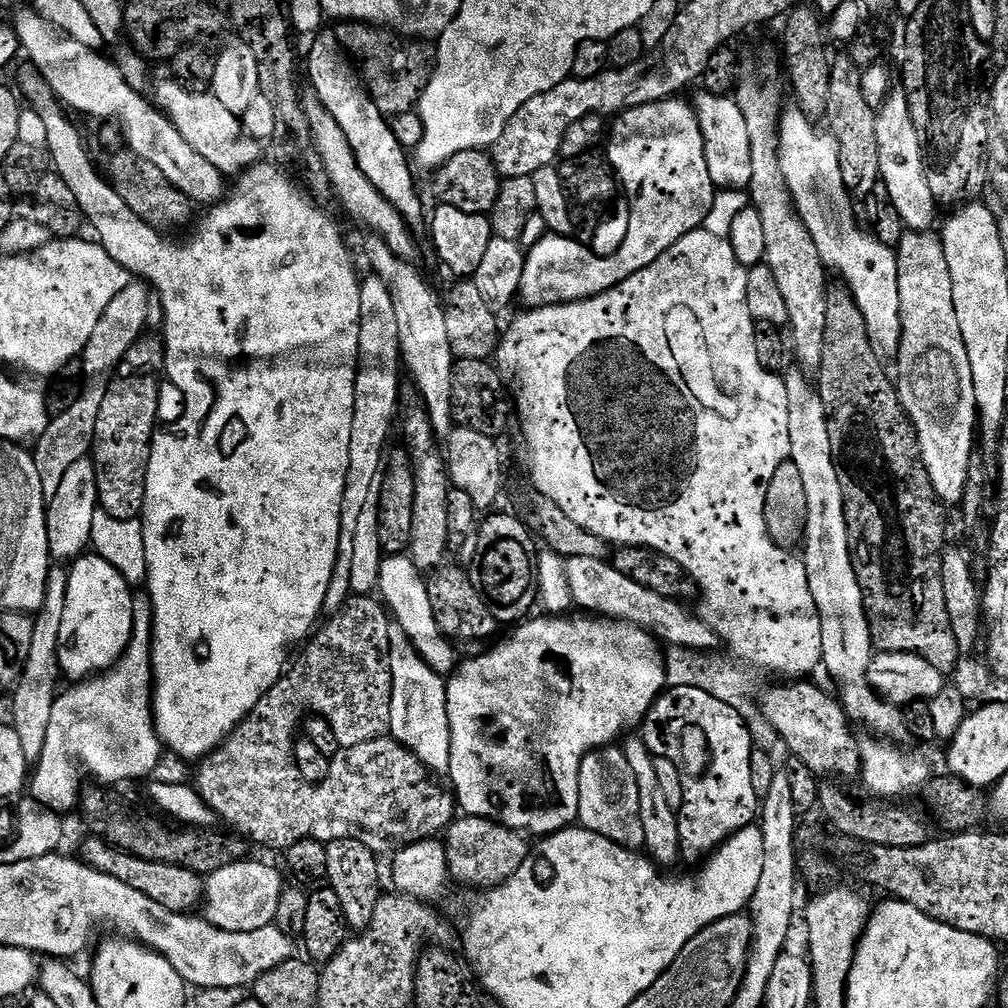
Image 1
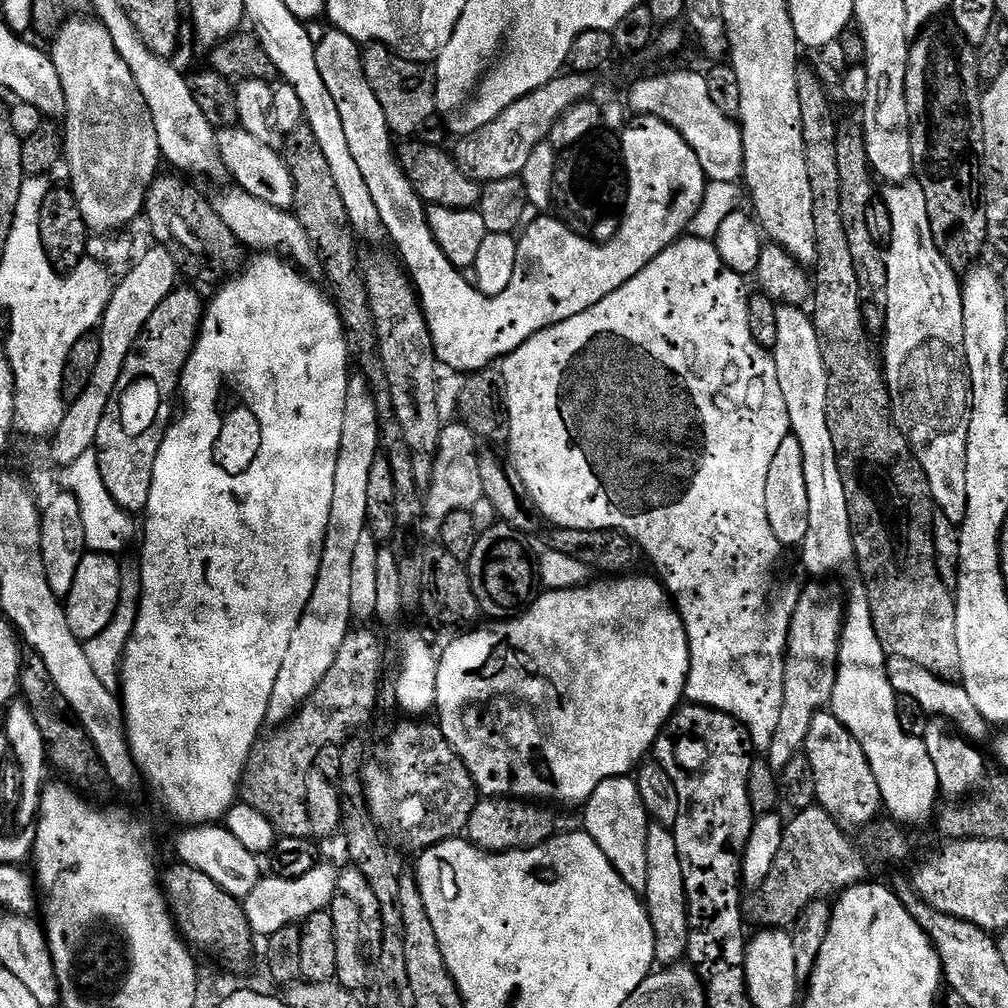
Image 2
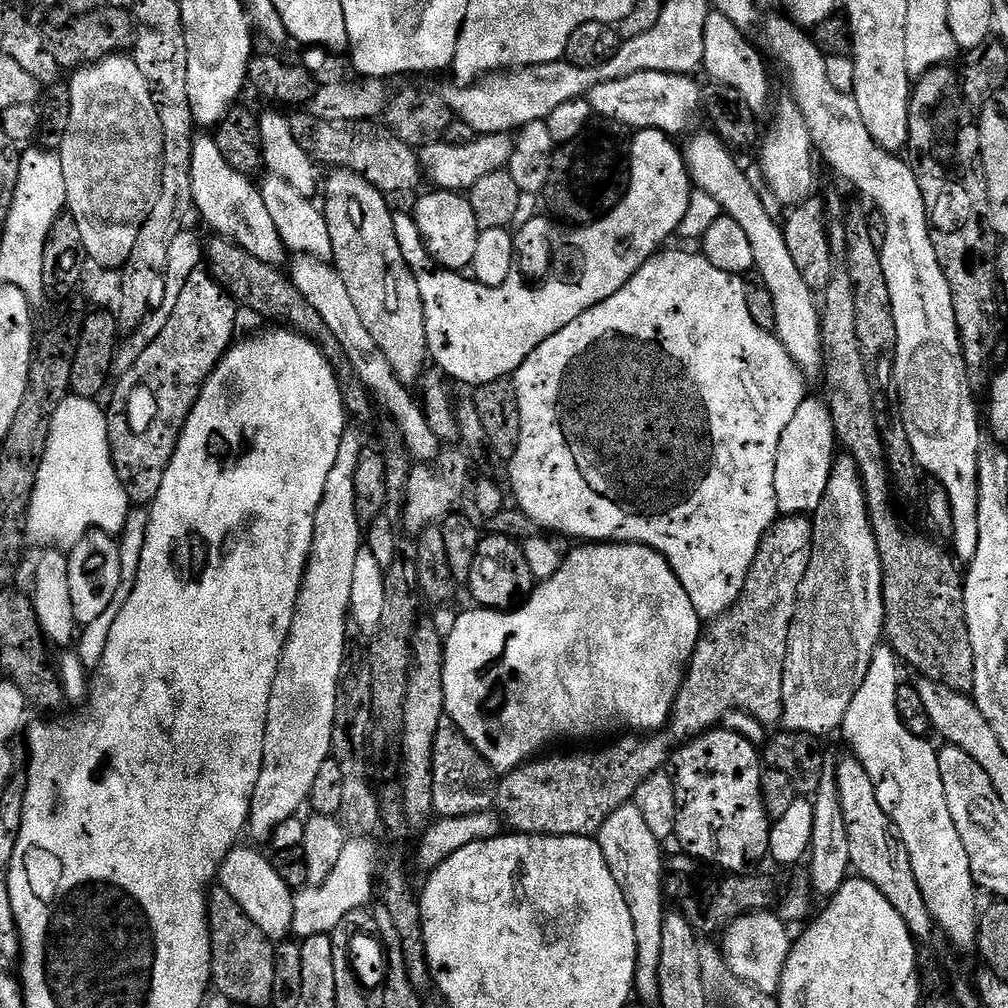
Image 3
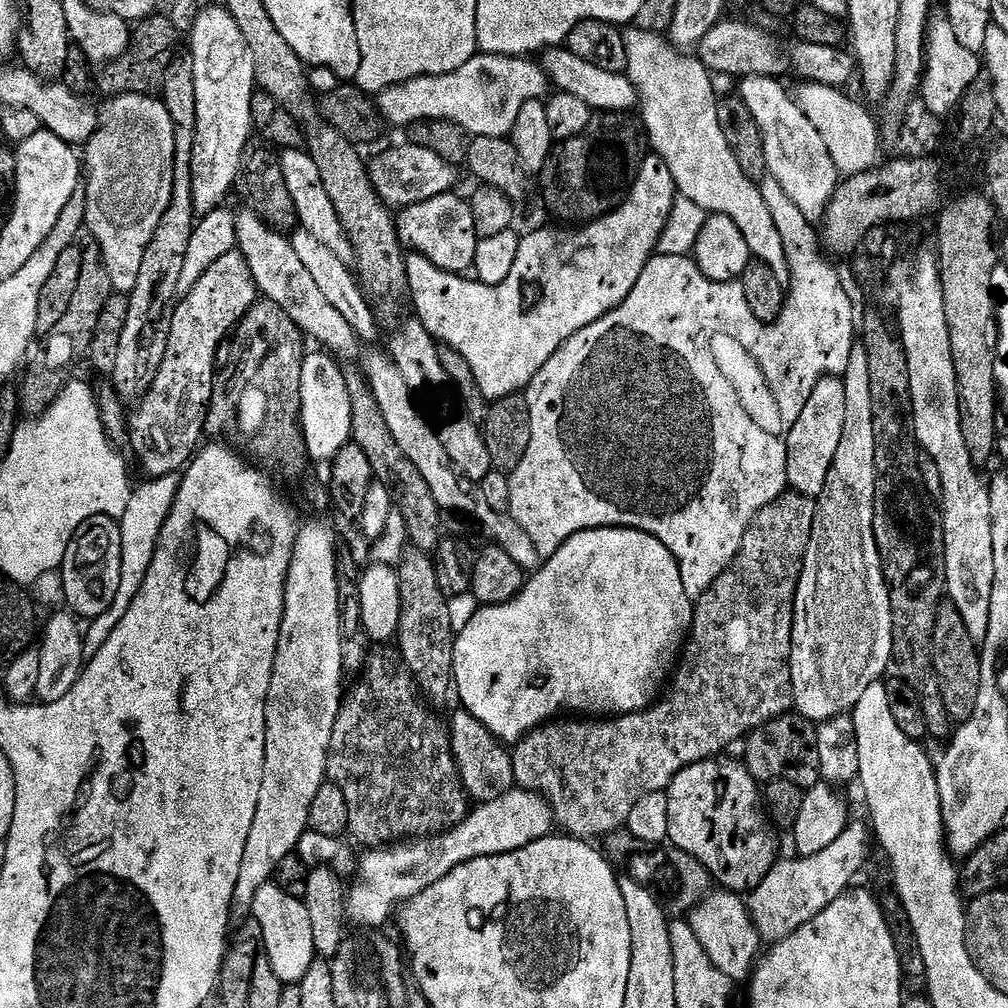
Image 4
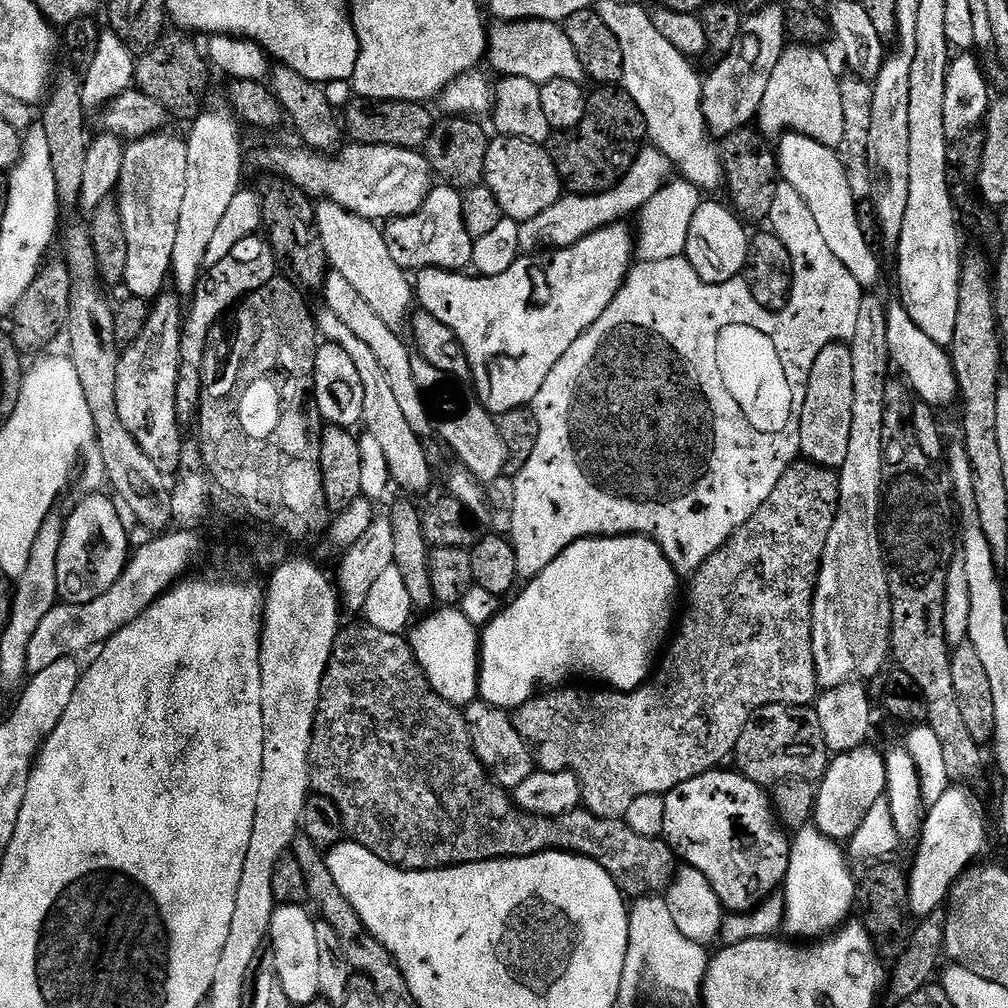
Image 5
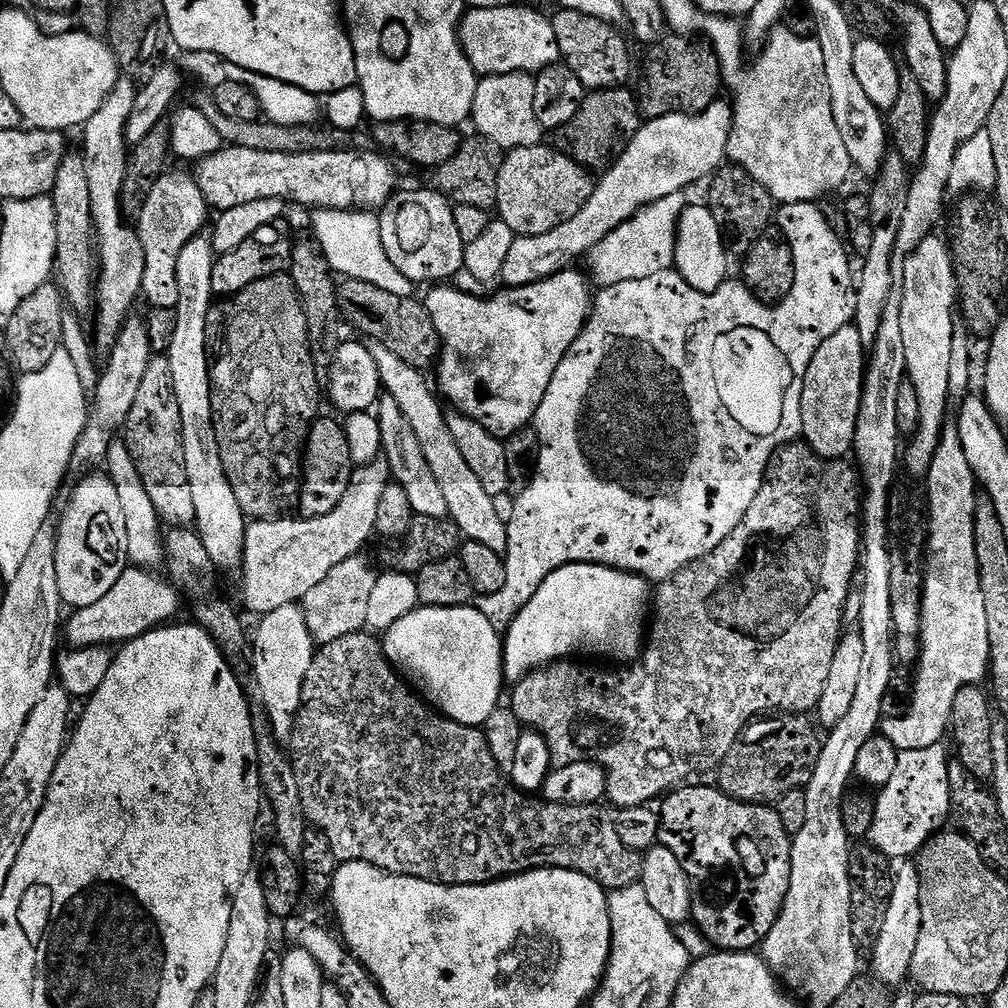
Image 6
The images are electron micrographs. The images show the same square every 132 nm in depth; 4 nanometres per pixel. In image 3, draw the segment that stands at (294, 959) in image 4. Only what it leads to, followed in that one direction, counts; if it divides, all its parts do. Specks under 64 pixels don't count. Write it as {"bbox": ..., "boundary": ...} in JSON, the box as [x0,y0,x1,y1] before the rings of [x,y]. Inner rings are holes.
{"bbox":[218,847,296,941],"boundary":[[[244,847],[233,848],[222,862],[218,877],[219,887],[225,888],[230,898],[234,898],[234,902],[238,902],[238,906],[246,910],[248,917],[266,933],[269,940],[283,941],[292,932],[296,905],[293,889],[281,878],[267,855],[264,857],[262,853]]]}

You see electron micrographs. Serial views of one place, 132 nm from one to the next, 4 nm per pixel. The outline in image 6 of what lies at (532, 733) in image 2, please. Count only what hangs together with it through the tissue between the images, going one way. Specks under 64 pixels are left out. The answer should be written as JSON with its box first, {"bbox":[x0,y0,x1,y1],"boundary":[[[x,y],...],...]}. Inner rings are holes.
{"bbox":[503,564,650,682],"boundary":[[[567,564],[558,570],[554,570],[554,574],[550,574],[546,578],[546,582],[542,582],[542,586],[538,586],[538,594],[534,594],[534,598],[530,598],[530,602],[526,602],[526,606],[518,614],[518,618],[514,618],[514,622],[503,637],[504,646],[504,678],[505,681],[515,682],[523,676],[533,672],[535,668],[542,668],[546,664],[551,664],[557,660],[575,657],[575,652],[585,652],[585,657],[600,658],[596,656],[609,656],[612,660],[632,660],[641,655],[646,647],[646,625],[650,620],[650,588],[648,592],[649,581],[645,579],[639,572],[629,572],[622,568],[614,568],[610,564]]]}

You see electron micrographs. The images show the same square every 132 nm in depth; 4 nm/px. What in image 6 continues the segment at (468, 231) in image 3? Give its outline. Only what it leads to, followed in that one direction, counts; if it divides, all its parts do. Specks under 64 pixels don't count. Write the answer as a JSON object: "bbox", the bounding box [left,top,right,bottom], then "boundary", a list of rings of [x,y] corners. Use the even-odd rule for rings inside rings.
{"bbox":[378,188,466,282],"boundary":[[[416,188],[413,192],[400,190],[384,203],[378,215],[384,248],[407,281],[448,282],[451,276],[462,272],[466,245],[462,234],[458,234],[456,214],[445,193],[431,192],[428,188]]]}

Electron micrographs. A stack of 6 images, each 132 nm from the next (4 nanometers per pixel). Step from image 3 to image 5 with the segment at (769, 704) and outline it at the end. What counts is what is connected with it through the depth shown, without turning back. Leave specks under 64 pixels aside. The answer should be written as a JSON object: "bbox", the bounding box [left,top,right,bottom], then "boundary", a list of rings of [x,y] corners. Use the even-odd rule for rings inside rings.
{"bbox":[511,462,839,820],"boundary":[[[797,462],[774,486],[770,498],[756,513],[744,523],[735,534],[725,542],[697,572],[691,573],[688,584],[688,601],[684,604],[684,617],[679,617],[678,627],[663,653],[658,664],[658,671],[640,688],[632,692],[600,690],[604,692],[583,692],[573,686],[561,686],[536,696],[521,708],[511,713],[518,734],[522,734],[525,743],[534,753],[534,764],[542,772],[573,772],[580,780],[580,799],[587,811],[601,816],[603,820],[623,818],[626,810],[630,810],[630,802],[634,798],[642,798],[642,794],[663,794],[676,788],[690,778],[700,776],[704,772],[713,771],[724,759],[733,755],[738,738],[752,717],[753,712],[768,704],[802,704],[811,705],[818,695],[816,683],[816,667],[812,657],[812,589],[814,577],[820,566],[820,555],[824,549],[826,534],[832,525],[832,517],[836,514],[836,498],[839,486],[835,471],[809,462]]]}

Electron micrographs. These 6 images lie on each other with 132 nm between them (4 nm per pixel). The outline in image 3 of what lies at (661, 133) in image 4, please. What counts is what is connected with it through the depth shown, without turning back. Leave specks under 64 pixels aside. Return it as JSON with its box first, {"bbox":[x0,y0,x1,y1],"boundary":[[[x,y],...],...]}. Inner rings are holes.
{"bbox":[683,135,824,377],"boundary":[[[707,135],[694,137],[689,142],[688,148],[683,149],[684,160],[688,164],[688,175],[691,176],[693,185],[699,191],[710,194],[710,198],[714,198],[714,202],[718,202],[723,215],[732,216],[734,222],[738,222],[738,226],[742,226],[746,239],[750,241],[750,250],[754,250],[755,275],[760,275],[757,276],[759,283],[763,284],[766,290],[770,290],[770,298],[774,298],[775,336],[780,339],[786,354],[790,354],[790,358],[799,366],[805,377],[819,377],[824,362],[824,350],[820,342],[820,308],[817,297],[816,300],[812,297],[815,296],[814,289],[806,286],[806,278],[802,278],[798,266],[794,266],[794,258],[790,258],[790,246],[786,246],[783,227],[772,221],[772,216],[768,213],[763,198],[756,193],[756,188],[748,181],[747,174],[736,165],[735,158],[737,159],[737,157],[721,142],[719,136]]]}

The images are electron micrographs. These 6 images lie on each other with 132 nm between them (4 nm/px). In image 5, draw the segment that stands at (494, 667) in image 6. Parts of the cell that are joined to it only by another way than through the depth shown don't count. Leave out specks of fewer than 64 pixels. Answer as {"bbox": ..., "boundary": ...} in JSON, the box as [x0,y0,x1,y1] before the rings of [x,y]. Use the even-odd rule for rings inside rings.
{"bbox":[411,606,481,706],"boundary":[[[448,606],[436,611],[411,629],[412,652],[430,686],[441,698],[457,706],[467,706],[477,699],[480,690],[481,633],[477,625],[471,624],[455,607]]]}

